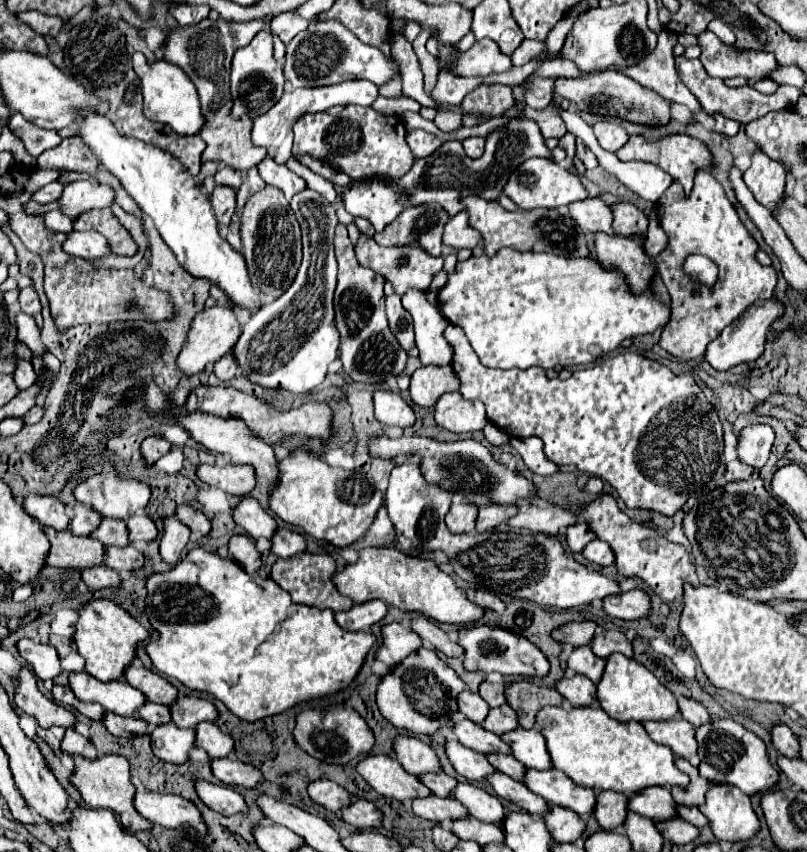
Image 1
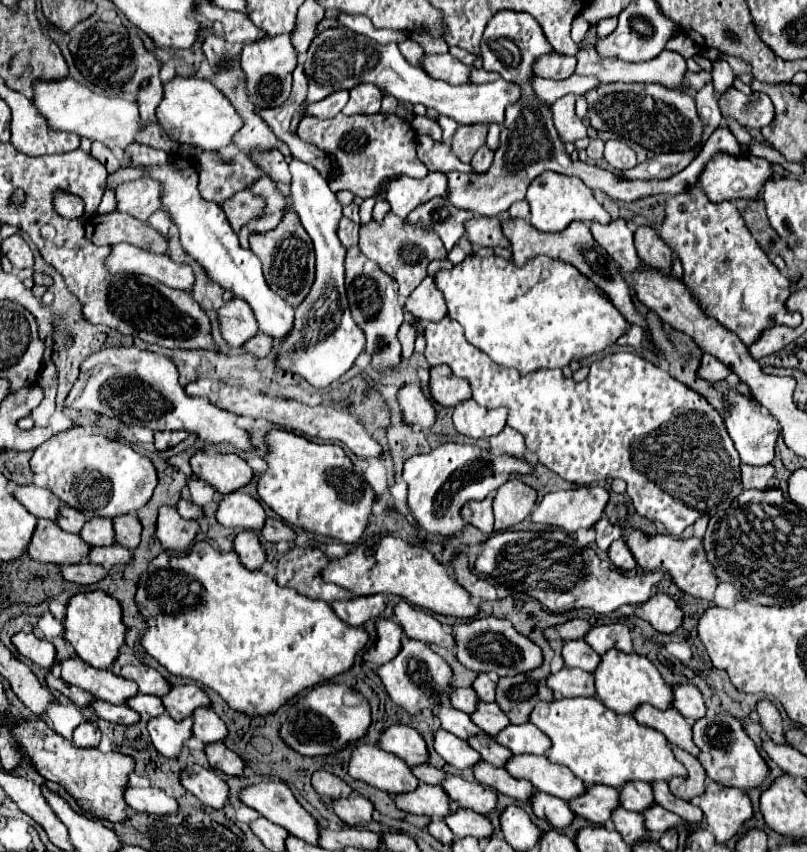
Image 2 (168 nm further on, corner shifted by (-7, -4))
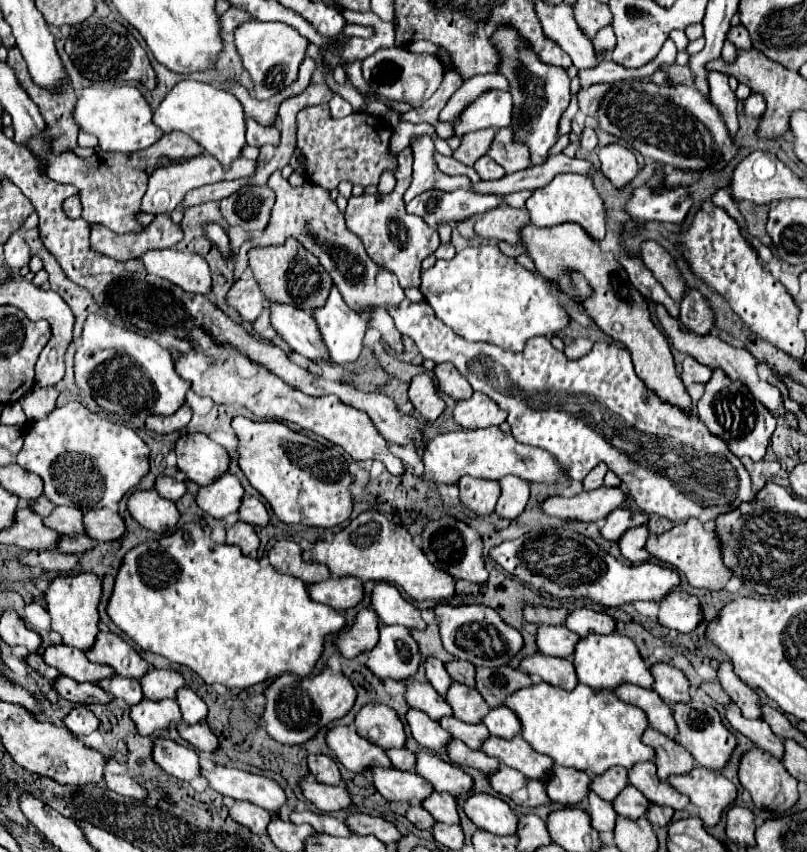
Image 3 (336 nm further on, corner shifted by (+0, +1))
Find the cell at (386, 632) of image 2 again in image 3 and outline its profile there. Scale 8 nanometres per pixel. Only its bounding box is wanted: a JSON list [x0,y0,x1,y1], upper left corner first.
[338,609,380,659]

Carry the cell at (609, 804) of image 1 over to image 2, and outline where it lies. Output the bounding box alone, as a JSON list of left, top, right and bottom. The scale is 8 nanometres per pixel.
[569,784,619,824]

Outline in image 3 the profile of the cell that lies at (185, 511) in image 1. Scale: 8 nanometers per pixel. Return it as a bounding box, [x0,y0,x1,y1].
[156,477,186,501]

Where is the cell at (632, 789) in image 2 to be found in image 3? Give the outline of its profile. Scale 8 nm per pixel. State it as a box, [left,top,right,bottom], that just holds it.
[592,767,628,801]

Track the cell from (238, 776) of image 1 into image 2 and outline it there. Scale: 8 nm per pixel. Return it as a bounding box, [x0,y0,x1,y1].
[205,742,245,776]

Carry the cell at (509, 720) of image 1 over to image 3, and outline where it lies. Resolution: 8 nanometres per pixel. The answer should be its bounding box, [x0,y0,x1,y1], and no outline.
[446,683,490,723]

